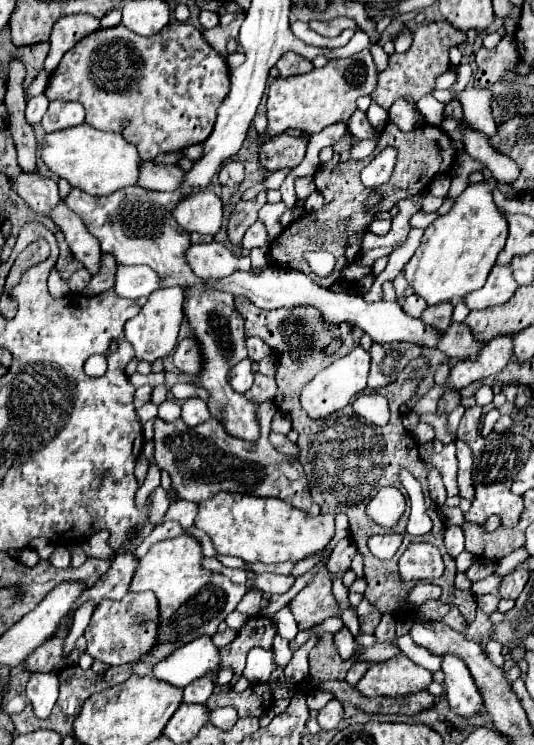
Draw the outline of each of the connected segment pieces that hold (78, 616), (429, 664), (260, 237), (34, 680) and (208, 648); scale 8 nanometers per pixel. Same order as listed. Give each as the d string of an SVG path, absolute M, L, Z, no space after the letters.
M89 600L89 602L83 602L77 610L75 610L75 616L73 616L73 624L71 624L71 634L67 636L67 642L65 642L65 658L69 656L69 652L75 648L75 640L83 634L83 630L87 628L89 620L91 620L91 614L95 610L95 602Z
M409 634L397 638L396 644L401 652L416 664L433 673L441 669L442 655L433 655L427 649L415 645Z
M259 219L245 232L245 236L243 236L243 248L245 248L245 250L268 246L269 243L267 230L263 223L259 222Z
M35 672L29 676L25 694L39 718L47 718L51 714L51 708L57 702L57 692L59 682L53 672Z
M199 636L191 644L183 644L183 648L171 652L167 660L153 664L153 676L173 686L185 688L193 680L205 676L209 670L219 668L219 650L215 648L211 636Z

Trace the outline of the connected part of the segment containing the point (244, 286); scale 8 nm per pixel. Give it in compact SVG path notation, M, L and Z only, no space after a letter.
M271 266L261 276L253 276L249 272L233 272L227 276L227 280L203 280L207 288L219 288L221 292L231 292L233 296L245 296L249 298L257 308L281 308L281 306L311 306L321 312L321 318L325 322L325 328L337 326L341 322L351 322L359 326L365 334L369 334L375 342L411 342L427 348L435 348L441 340L441 332L435 332L435 328L427 328L421 318L413 318L403 312L403 308L397 302L367 302L361 294L333 294L327 288L321 288L315 284L307 274L289 270L289 268L275 268Z

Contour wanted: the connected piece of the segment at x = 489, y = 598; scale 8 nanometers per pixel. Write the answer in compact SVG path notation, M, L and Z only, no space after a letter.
M486 594L478 600L477 605L479 608L481 606L481 610L489 615L492 612L497 611L499 600L500 597L497 594Z

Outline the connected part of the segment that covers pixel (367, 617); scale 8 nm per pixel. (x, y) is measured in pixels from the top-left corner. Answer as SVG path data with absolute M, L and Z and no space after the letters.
M363 598L357 606L357 613L362 632L365 634L373 634L382 618L382 613L373 605L368 603L369 601L366 598Z

